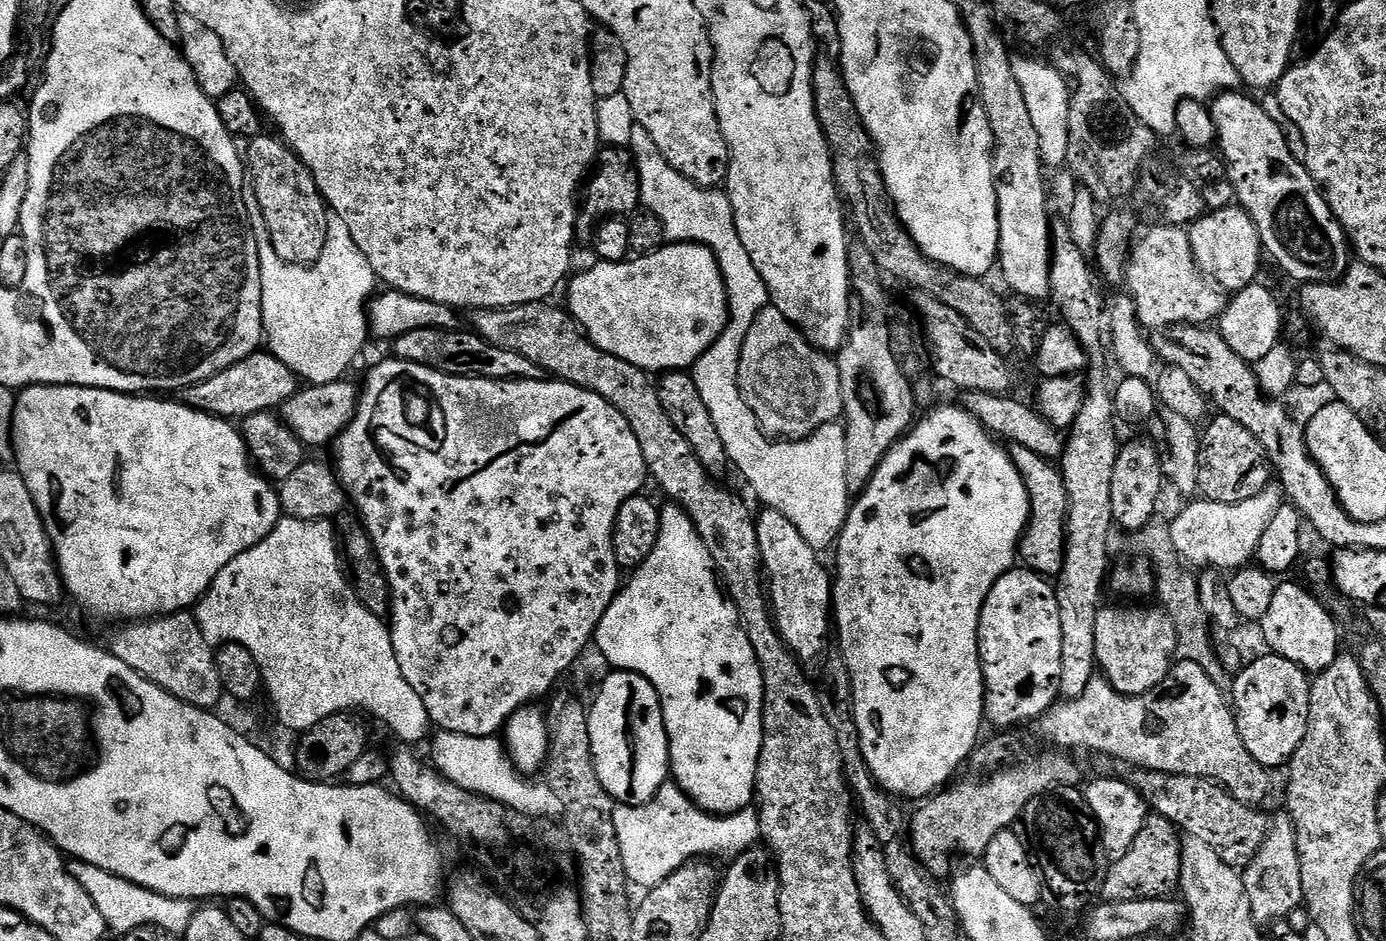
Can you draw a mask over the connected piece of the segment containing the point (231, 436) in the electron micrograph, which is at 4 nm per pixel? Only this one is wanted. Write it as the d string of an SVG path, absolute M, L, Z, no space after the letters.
M33 384L23 389L16 398L12 423L15 467L38 506L38 514L52 543L56 566L60 569L60 579L64 581L65 593L76 599L78 607L85 608L100 620L139 622L191 609L204 597L200 576L204 576L205 585L212 584L220 571L231 560L238 558L238 554L266 539L278 519L279 491L273 481L260 475L254 467L241 429L221 416L211 416L194 410L189 404L173 400L153 398L148 394L111 392L105 388L79 388L73 384Z

